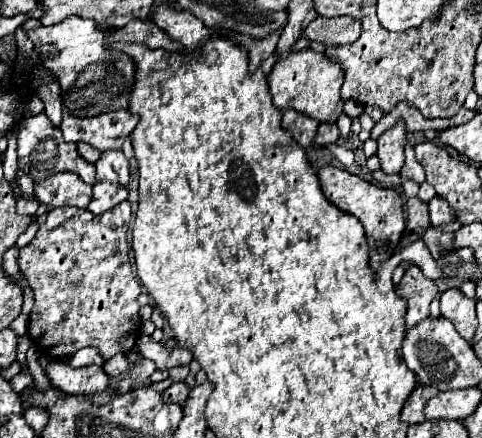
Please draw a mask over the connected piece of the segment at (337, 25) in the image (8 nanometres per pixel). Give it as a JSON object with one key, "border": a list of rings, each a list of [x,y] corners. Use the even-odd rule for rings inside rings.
{"border":[[[319,16],[307,26],[303,36],[323,44],[349,44],[357,38],[357,34],[359,22],[353,22],[353,18],[333,18],[333,22],[329,22],[327,18]]]}

